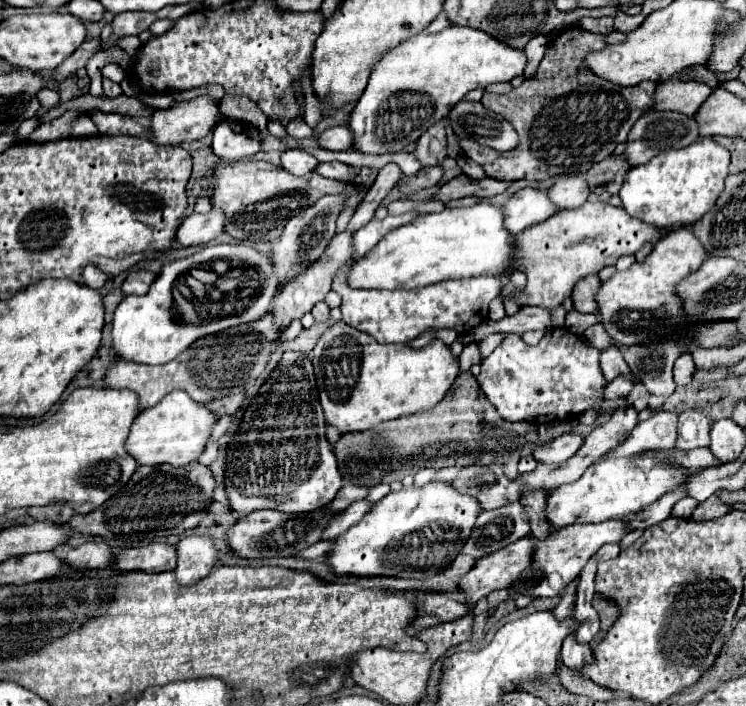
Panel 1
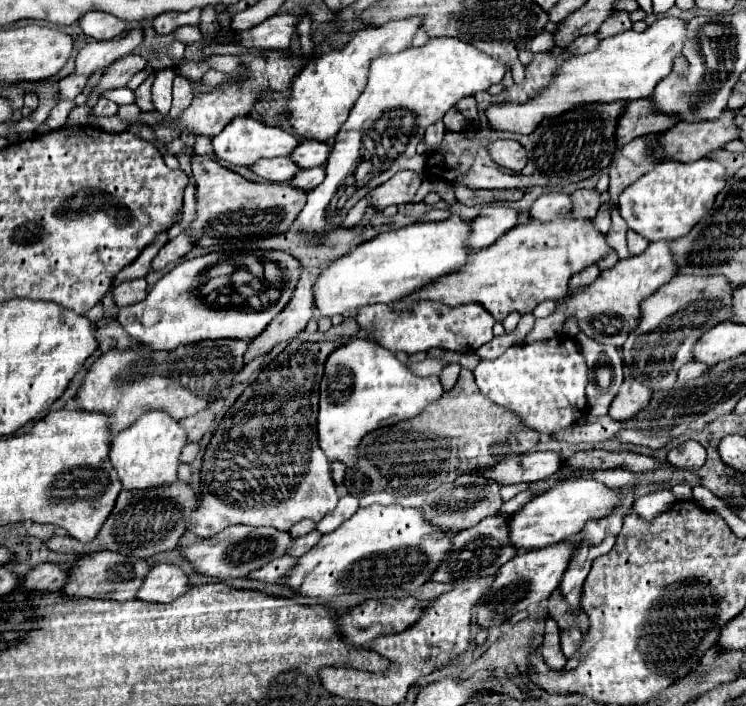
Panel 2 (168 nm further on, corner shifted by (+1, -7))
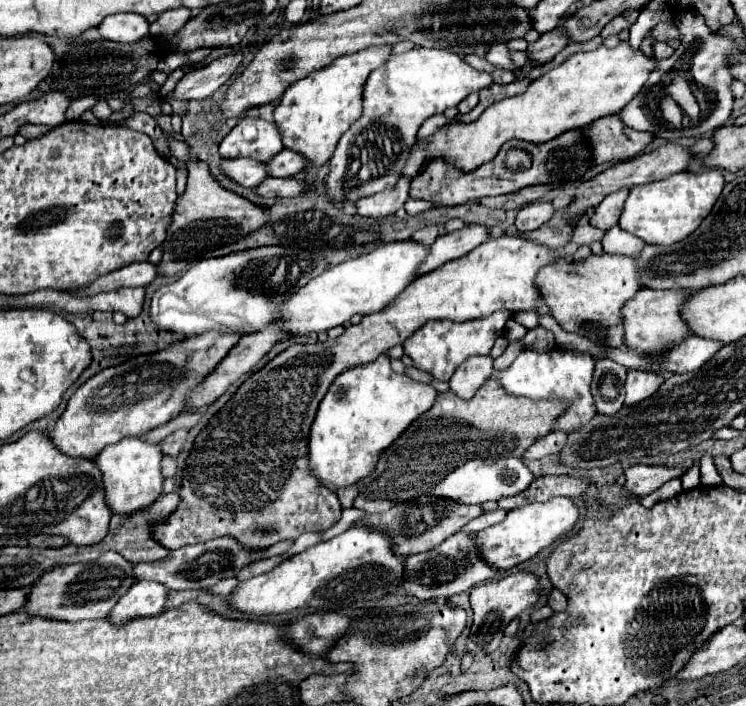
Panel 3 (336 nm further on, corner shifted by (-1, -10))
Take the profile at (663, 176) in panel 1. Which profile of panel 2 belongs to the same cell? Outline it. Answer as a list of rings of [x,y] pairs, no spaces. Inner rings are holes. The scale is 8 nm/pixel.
[[[701,158],[695,162],[677,162],[677,160],[665,160],[657,164],[651,172],[641,176],[637,182],[627,186],[619,196],[619,212],[627,226],[647,238],[649,242],[657,240],[677,240],[691,232],[691,228],[713,208],[715,196],[725,188],[725,166],[711,158]]]

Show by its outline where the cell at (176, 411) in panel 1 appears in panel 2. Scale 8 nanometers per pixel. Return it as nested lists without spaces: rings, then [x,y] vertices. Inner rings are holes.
[[[163,410],[145,412],[135,424],[115,434],[111,442],[111,462],[121,476],[123,488],[149,488],[175,482],[181,464],[179,456],[187,442],[185,428],[179,420],[173,420]]]

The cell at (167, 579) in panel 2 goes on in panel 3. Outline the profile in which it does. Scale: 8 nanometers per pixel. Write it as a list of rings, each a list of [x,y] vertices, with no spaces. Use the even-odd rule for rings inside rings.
[[[137,581],[111,609],[107,619],[119,627],[139,617],[153,617],[161,613],[165,601],[167,601],[167,589],[161,583]]]

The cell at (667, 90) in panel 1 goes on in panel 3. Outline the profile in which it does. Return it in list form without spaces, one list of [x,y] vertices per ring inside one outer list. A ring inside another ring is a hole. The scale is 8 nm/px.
[[[619,115],[593,121],[589,127],[583,129],[583,137],[587,139],[587,143],[591,143],[593,163],[627,161],[643,151],[653,139],[653,135],[623,127]]]

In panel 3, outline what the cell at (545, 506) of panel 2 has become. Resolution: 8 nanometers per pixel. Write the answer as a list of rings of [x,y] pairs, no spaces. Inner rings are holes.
[[[553,497],[545,503],[529,503],[525,507],[513,509],[507,517],[475,535],[475,551],[479,557],[495,569],[511,569],[531,557],[535,557],[543,547],[549,547],[559,537],[567,535],[577,521],[577,505],[571,497]]]

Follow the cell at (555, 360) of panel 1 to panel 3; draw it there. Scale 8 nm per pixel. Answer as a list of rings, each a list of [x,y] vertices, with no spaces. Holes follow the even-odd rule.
[[[525,349],[517,355],[517,359],[513,361],[513,365],[505,371],[493,373],[495,379],[501,381],[501,385],[507,389],[507,393],[511,395],[519,395],[519,397],[527,397],[527,399],[567,399],[571,405],[567,409],[565,415],[561,415],[553,429],[563,429],[565,433],[569,433],[573,427],[587,423],[595,413],[595,401],[593,395],[589,391],[591,379],[593,379],[593,367],[595,361],[587,355],[573,355],[569,351],[545,351],[545,353],[537,353],[531,349]]]

